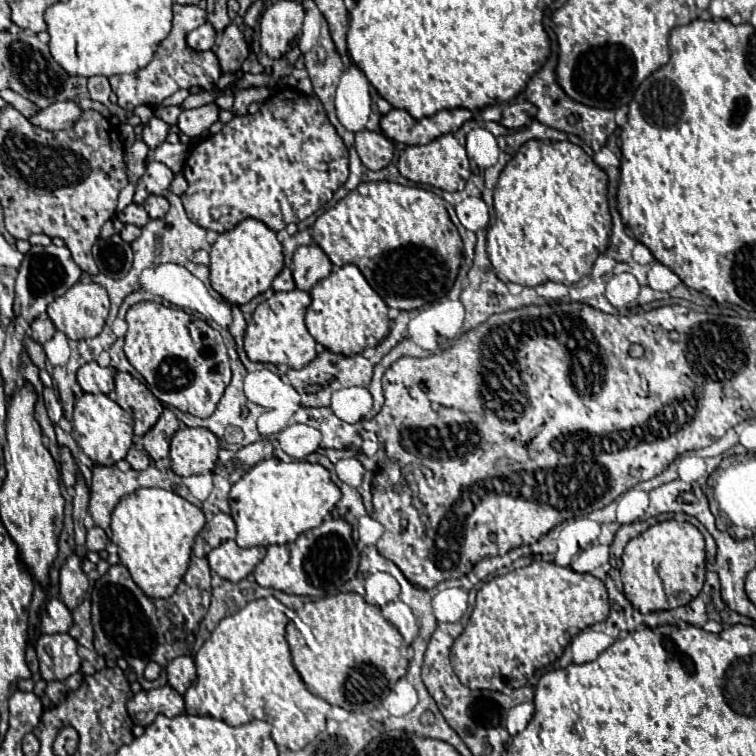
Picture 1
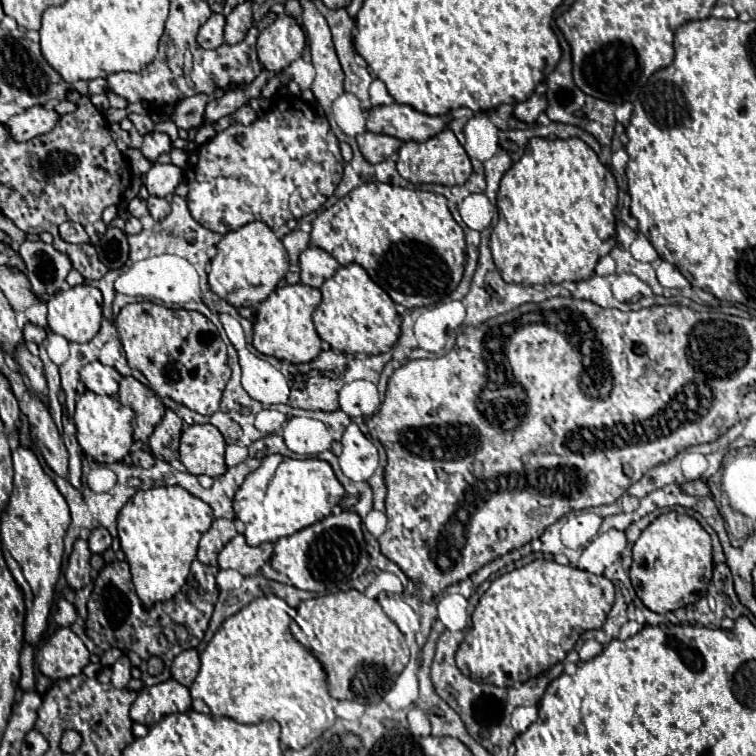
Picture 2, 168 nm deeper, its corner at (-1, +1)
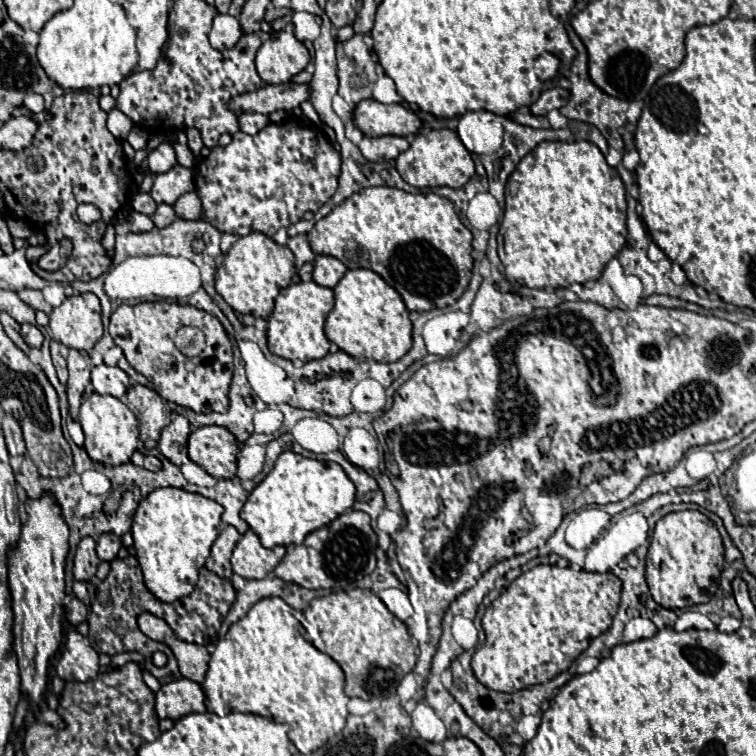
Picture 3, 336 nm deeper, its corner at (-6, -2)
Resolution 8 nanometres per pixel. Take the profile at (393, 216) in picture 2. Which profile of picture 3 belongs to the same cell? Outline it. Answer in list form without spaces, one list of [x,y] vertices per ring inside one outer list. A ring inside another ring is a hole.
[[[390,186],[364,188],[352,194],[344,204],[336,206],[328,216],[318,220],[308,232],[308,242],[314,254],[338,258],[346,268],[370,268],[382,276],[404,300],[408,310],[432,310],[452,306],[466,290],[472,272],[472,234],[460,222],[450,200],[432,192],[404,192]]]

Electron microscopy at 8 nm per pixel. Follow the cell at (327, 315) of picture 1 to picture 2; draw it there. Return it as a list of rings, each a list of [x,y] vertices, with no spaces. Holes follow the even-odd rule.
[[[345,265],[321,287],[323,301],[313,313],[313,323],[323,341],[327,341],[335,351],[341,353],[365,353],[379,355],[389,351],[397,339],[397,309],[391,297],[371,281],[361,265]]]

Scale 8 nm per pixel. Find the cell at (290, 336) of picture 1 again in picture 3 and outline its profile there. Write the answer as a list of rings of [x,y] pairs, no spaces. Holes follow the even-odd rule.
[[[298,282],[280,290],[276,298],[276,306],[268,318],[268,348],[272,354],[282,356],[286,360],[318,360],[328,354],[330,342],[324,336],[324,320],[326,314],[334,306],[334,294],[330,288],[318,286],[316,282]]]

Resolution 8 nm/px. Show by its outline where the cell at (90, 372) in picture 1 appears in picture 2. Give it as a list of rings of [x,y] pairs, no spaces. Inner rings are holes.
[[[93,361],[81,369],[81,381],[89,391],[97,395],[117,395],[121,375],[115,367],[107,367],[99,361]]]

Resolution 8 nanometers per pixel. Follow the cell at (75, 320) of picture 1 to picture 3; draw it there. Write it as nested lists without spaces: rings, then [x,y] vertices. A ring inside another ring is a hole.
[[[76,294],[66,298],[50,314],[50,336],[68,348],[92,350],[102,338],[102,312],[96,294]]]

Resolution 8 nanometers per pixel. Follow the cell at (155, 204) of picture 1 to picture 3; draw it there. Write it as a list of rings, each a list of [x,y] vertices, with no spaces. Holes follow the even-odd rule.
[[[158,204],[156,212],[152,214],[152,222],[158,226],[158,228],[164,228],[168,224],[172,224],[176,220],[176,212],[170,204]]]

